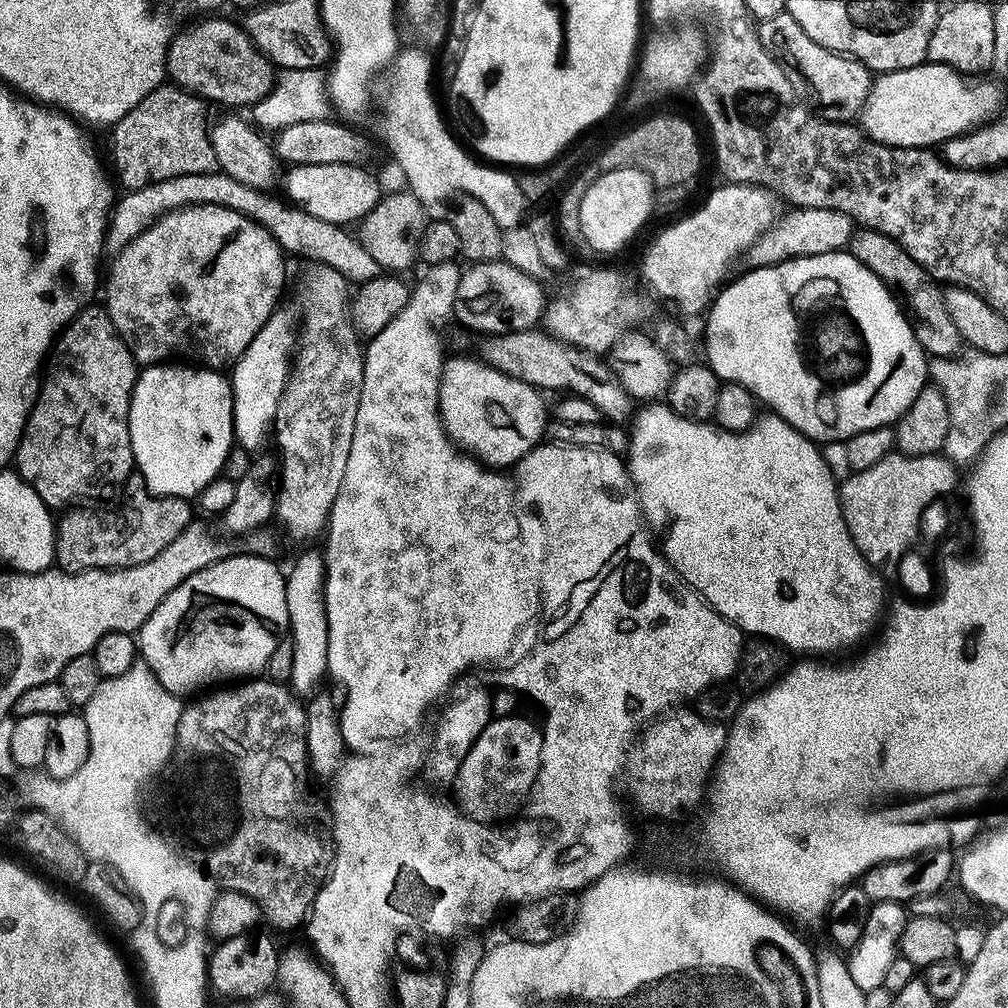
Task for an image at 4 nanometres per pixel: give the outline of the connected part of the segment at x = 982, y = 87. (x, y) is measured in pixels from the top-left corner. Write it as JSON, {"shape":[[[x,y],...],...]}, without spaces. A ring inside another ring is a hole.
{"shape":[[[925,62],[914,66],[913,68],[907,68],[906,70],[898,70],[897,72],[885,72],[877,75],[872,81],[872,89],[868,92],[868,97],[864,102],[864,111],[862,113],[862,127],[869,137],[873,140],[877,140],[880,144],[890,144],[893,148],[927,148],[929,146],[937,146],[936,144],[943,145],[945,142],[953,140],[955,136],[963,136],[965,132],[970,132],[974,128],[979,128],[981,124],[987,124],[993,116],[999,113],[1002,105],[1005,103],[1004,92],[999,88],[999,83],[991,84],[990,81],[984,80],[988,78],[980,78],[976,85],[972,85],[967,75],[958,73],[950,66],[945,64],[933,64],[931,62]]]}

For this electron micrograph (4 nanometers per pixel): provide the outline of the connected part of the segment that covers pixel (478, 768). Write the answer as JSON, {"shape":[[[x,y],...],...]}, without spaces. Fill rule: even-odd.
{"shape":[[[520,716],[495,717],[480,732],[460,768],[461,805],[469,816],[497,823],[527,803],[539,781],[543,731]]]}

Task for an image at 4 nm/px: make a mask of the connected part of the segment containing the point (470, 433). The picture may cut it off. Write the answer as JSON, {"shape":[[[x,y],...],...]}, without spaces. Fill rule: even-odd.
{"shape":[[[456,356],[452,360],[451,357],[445,359],[444,368],[440,371],[440,420],[444,423],[444,433],[452,439],[452,443],[455,444],[461,452],[466,452],[470,456],[475,456],[481,464],[486,464],[489,468],[497,470],[511,469],[529,450],[531,450],[531,448],[541,443],[544,435],[546,416],[544,416],[544,400],[540,396],[543,395],[541,395],[537,389],[530,387],[526,382],[515,380],[506,374],[502,374],[498,370],[494,370],[490,365],[484,363],[484,361],[479,358],[473,358],[473,360],[471,360],[468,356]]]}

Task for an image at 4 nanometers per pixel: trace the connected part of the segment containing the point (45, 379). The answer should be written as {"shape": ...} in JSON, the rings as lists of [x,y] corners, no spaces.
{"shape":[[[93,302],[83,308],[56,337],[42,368],[36,404],[30,410],[16,447],[15,472],[34,489],[50,510],[67,510],[92,502],[88,500],[115,501],[134,476],[130,402],[138,365],[134,354],[130,354],[126,342],[118,334],[107,307],[100,305],[99,308],[98,304]]]}

